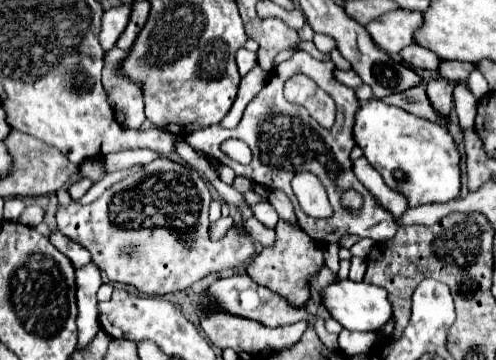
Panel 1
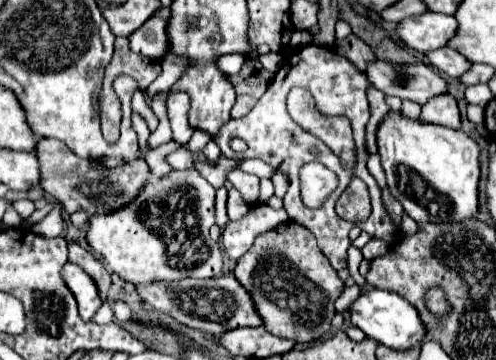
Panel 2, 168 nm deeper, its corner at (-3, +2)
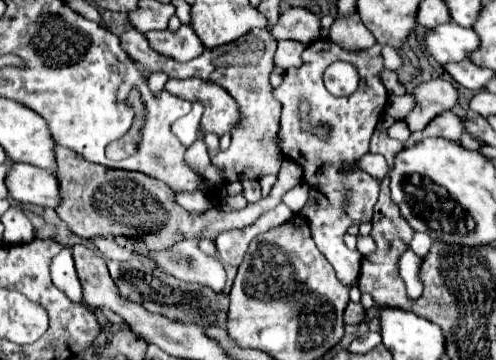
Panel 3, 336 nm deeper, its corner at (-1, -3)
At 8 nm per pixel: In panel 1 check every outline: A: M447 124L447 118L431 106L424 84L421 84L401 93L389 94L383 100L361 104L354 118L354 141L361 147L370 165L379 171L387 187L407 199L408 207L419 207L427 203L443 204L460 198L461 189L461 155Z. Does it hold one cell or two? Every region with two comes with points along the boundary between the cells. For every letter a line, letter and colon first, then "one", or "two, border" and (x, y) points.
A: two, border (381, 100), (386, 104), (393, 104), (417, 116), (446, 126)

